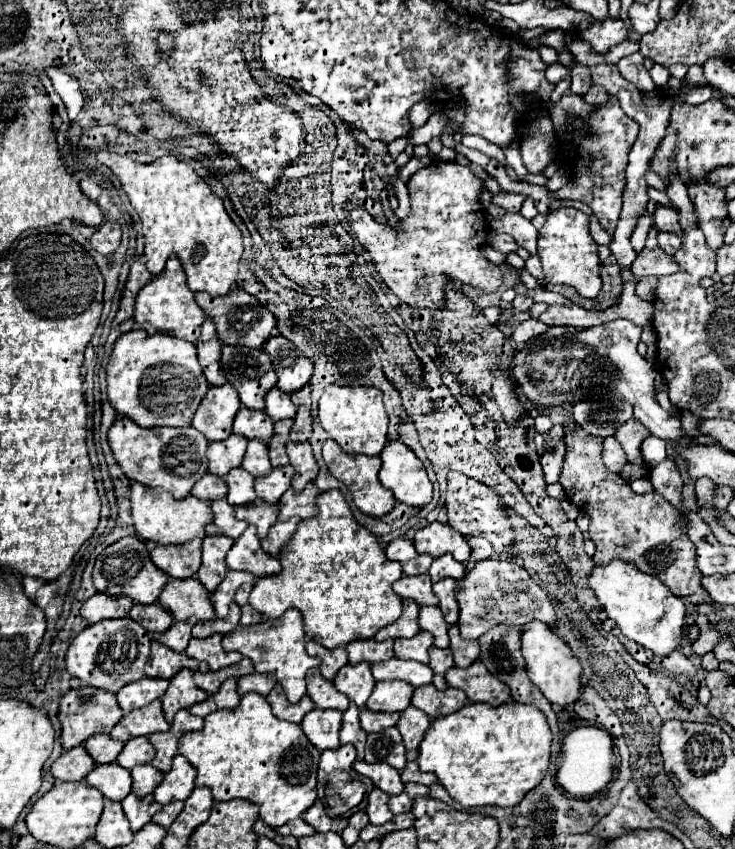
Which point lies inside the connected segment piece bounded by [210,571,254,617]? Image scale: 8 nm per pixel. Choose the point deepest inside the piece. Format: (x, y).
(222, 597)

